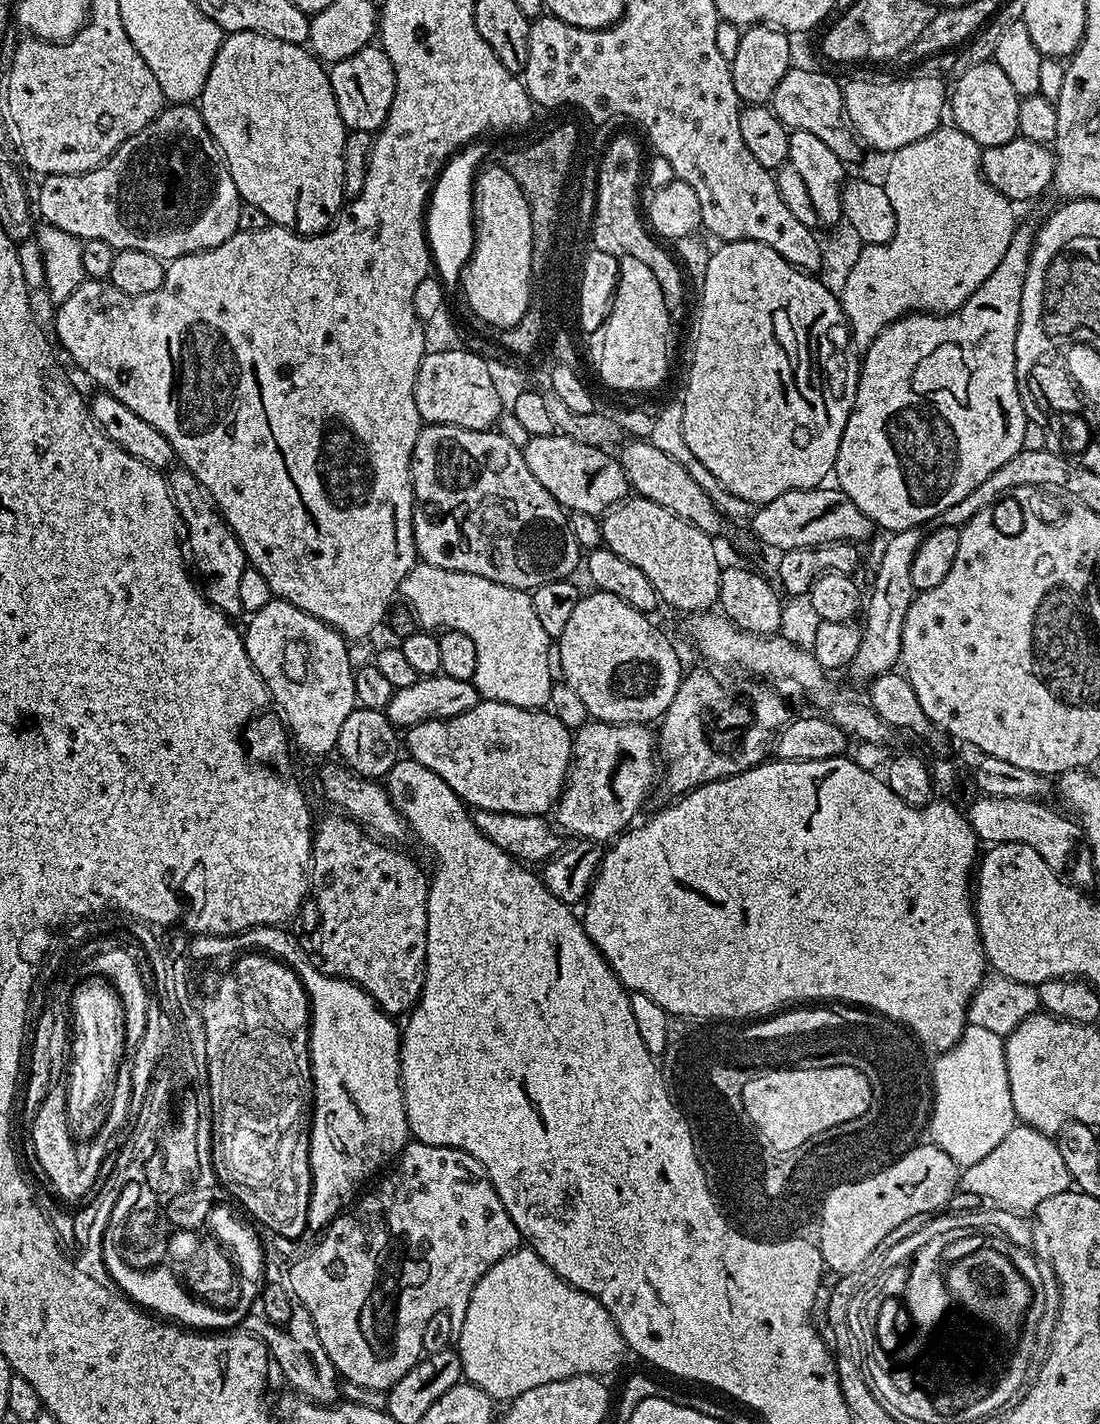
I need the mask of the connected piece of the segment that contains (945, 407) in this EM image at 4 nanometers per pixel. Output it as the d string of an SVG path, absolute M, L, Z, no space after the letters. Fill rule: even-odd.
M1021 223L1016 229L1014 238L1010 238L1010 246L1006 246L1006 254L1002 254L1002 262L994 266L994 274L990 274L990 278L986 278L986 282L982 282L982 286L978 286L978 290L974 290L970 298L966 298L962 307L943 314L914 312L903 316L901 320L886 326L882 334L878 334L878 338L874 338L863 353L860 381L856 387L856 401L846 422L846 430L842 430L834 480L840 491L848 495L850 502L854 502L854 506L858 506L858 510L862 510L862 514L866 514L866 518L870 518L877 529L885 528L885 533L891 534L927 525L927 520L935 521L943 512L950 510L954 502L962 502L962 498L966 498L970 490L982 486L982 482L986 482L986 478L990 478L990 474L994 474L998 466L1010 462L1010 458L1014 458L1014 454L1018 454L1024 447L1026 426L1030 421L1023 412L1018 382L1015 380L1015 338L1018 337L1019 312L1026 300L1022 294L1022 286L1026 282L1026 270L1030 262L1032 245L1035 243L1034 228Z

